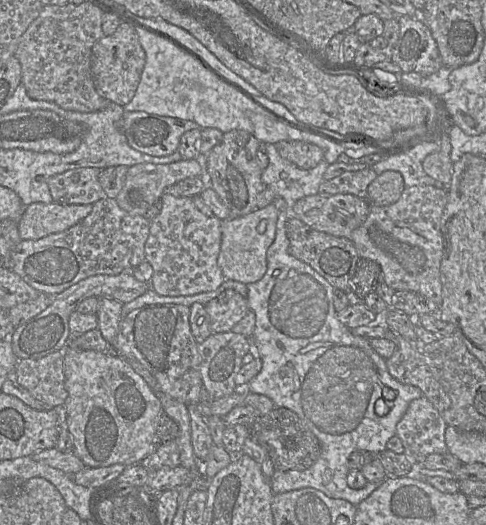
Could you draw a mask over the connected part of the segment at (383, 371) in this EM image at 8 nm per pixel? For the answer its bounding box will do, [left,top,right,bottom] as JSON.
[121,143,423,506]

